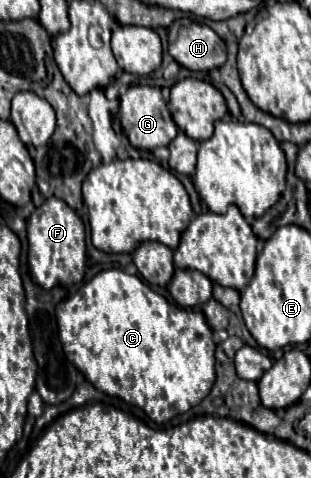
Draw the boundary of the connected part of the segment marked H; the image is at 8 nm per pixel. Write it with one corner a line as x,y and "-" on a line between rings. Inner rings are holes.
178,19
168,29
168,53
190,71
210,71
226,63
224,41
208,27

